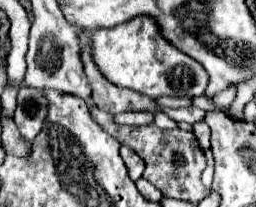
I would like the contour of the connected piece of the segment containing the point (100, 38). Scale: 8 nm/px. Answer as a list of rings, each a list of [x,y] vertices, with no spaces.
[[[137,16],[123,26],[115,26],[115,30],[93,30],[89,38],[95,66],[111,84],[119,88],[131,88],[149,96],[151,100],[161,96],[195,98],[205,94],[209,80],[205,68],[171,46],[161,36],[155,20],[149,16]]]

